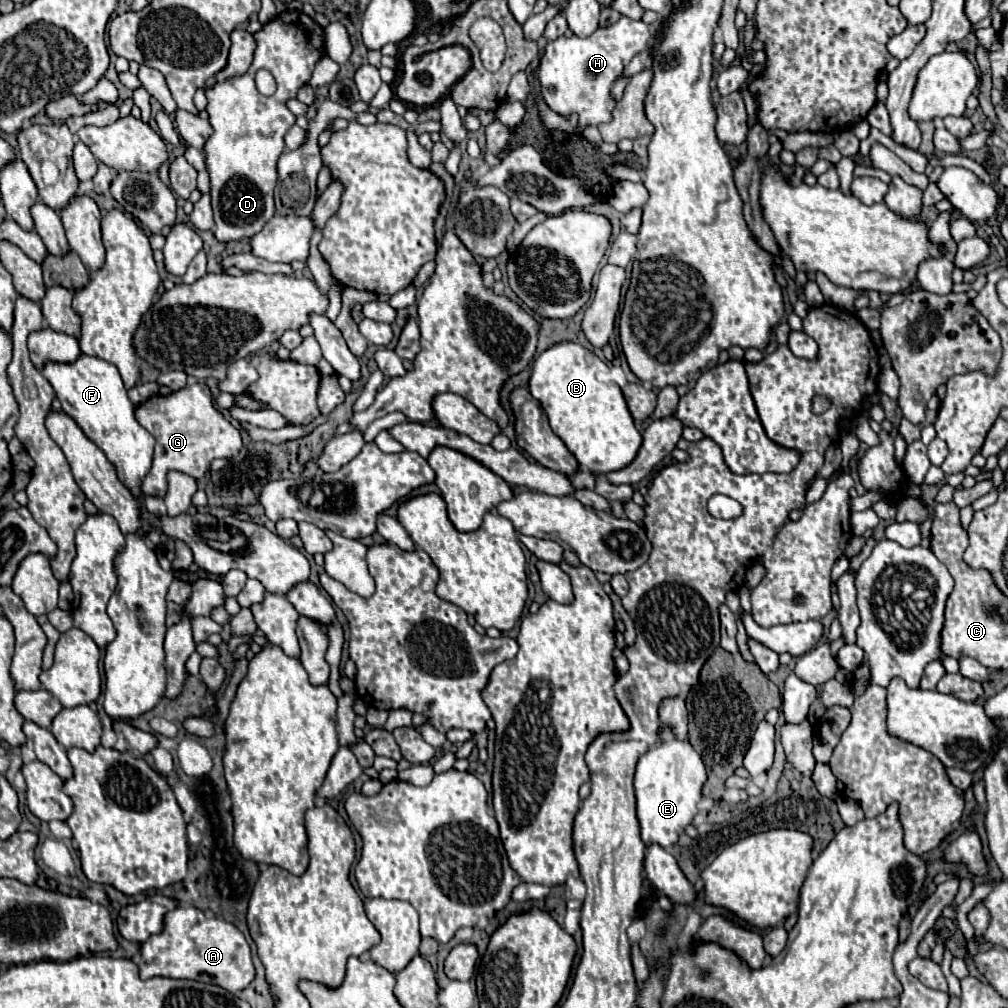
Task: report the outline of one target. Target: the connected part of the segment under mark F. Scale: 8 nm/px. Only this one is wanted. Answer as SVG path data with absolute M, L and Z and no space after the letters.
M84 354L78 358L78 362L72 364L50 362L44 366L42 374L54 386L62 410L104 452L104 456L112 462L120 482L130 490L130 494L136 500L142 502L144 500L142 480L152 466L154 436L138 424L134 416L136 406L128 398L118 368L100 358L90 358Z

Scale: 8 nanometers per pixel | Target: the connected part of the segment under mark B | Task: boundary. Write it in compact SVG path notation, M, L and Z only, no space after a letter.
M562 342L542 352L534 362L530 376L530 394L540 402L554 434L566 444L582 468L588 468L594 474L608 474L622 470L636 458L642 446L642 434L634 426L634 418L626 406L622 390L616 382L610 380L610 368L584 346L576 342Z

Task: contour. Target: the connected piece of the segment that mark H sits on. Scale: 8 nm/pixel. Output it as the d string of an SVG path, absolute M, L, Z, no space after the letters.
M622 16L616 24L598 28L588 38L562 36L548 42L538 66L538 80L546 104L560 116L570 116L576 112L582 126L598 126L602 122L610 122L610 110L616 106L610 96L610 88L624 70L624 66L630 62L630 58L646 48L648 38L648 24Z

